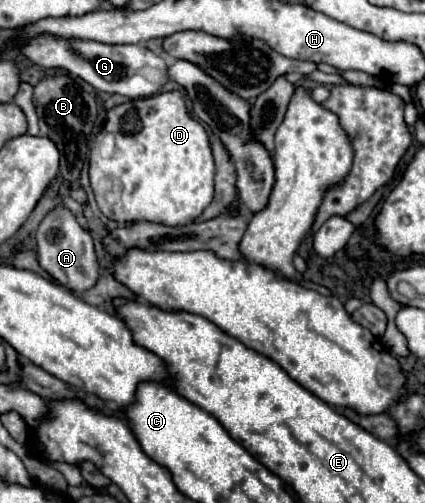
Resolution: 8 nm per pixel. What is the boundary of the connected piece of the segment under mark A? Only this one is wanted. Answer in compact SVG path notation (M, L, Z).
M56 206L54 210L50 210L38 226L36 242L38 242L40 266L60 286L68 288L70 292L86 292L94 288L94 284L98 282L98 260L94 252L94 240L86 230L82 230L82 226L74 220L70 210L62 206Z

